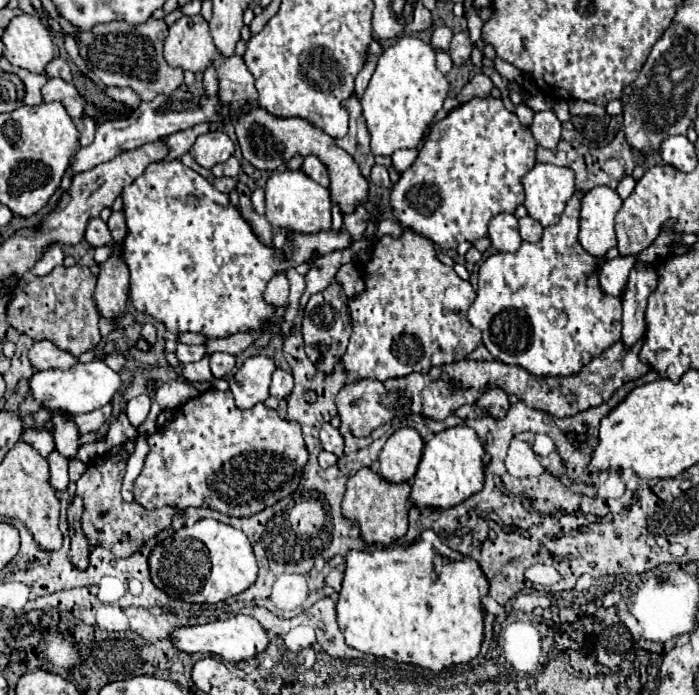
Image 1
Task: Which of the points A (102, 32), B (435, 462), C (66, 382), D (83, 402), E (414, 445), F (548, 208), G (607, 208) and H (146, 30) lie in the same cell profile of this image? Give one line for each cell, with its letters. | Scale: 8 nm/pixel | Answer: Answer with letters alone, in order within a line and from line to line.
A H
B
C D
E
F
G

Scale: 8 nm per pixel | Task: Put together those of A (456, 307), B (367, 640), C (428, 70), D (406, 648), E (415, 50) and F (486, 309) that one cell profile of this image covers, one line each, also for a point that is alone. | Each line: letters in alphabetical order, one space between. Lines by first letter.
A
B D
C E
F

